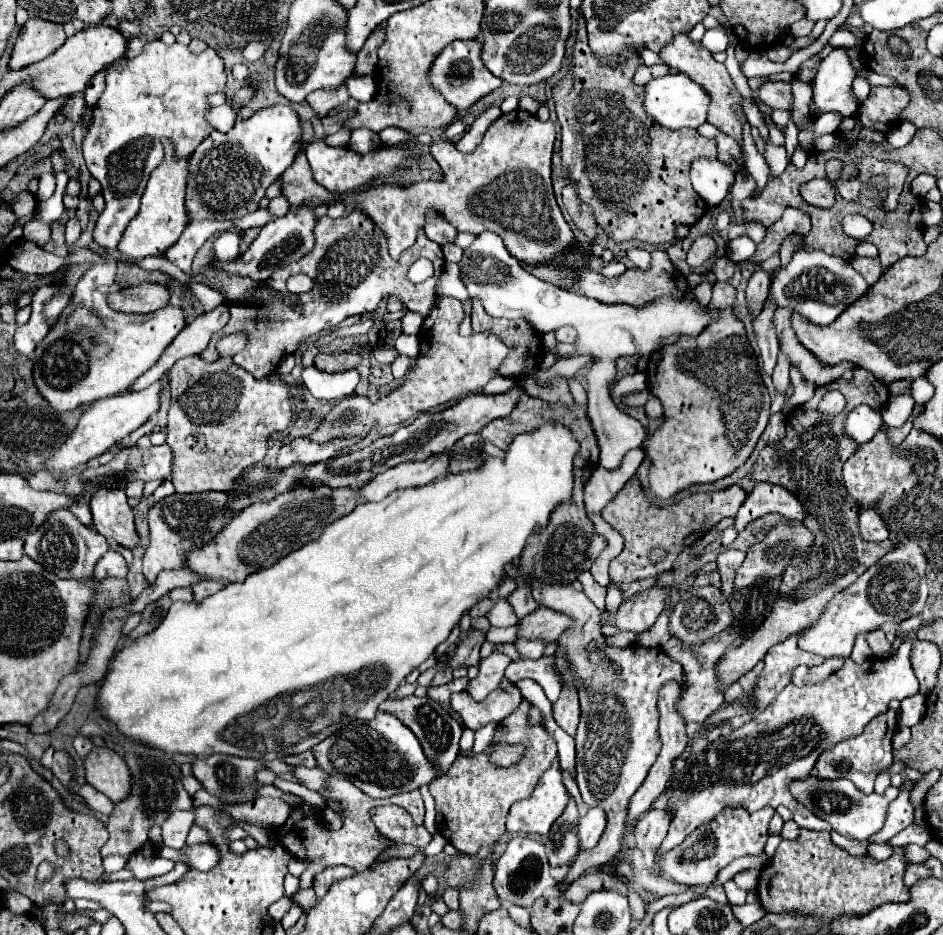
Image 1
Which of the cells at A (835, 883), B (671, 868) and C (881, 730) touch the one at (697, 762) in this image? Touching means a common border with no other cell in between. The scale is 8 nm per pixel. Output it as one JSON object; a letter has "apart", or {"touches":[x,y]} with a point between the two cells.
{"A":{"touches":[815,830]},"B":{"touches":[707,823]},"C":{"touches":[847,738]}}

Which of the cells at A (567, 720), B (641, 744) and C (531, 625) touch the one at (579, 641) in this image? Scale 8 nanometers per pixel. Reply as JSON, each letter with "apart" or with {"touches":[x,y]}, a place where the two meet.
{"A":{"touches":[573,688]},"B":{"touches":[589,681]},"C":{"touches":[560,613]}}

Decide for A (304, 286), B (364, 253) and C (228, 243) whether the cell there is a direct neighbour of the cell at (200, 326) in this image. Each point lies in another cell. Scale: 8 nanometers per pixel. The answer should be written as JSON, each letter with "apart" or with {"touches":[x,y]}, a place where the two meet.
{"A":"apart","B":{"touches":[228,320]},"C":"apart"}

